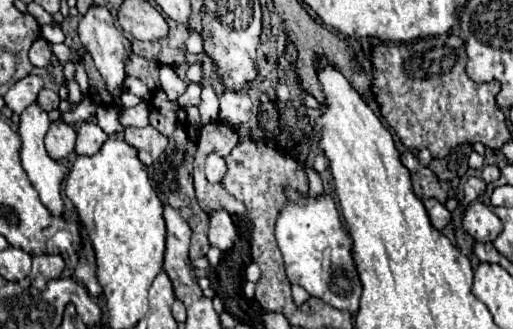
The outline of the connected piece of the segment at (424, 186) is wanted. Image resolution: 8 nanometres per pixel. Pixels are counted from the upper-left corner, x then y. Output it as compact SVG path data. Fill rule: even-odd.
M406 150L402 154L402 164L410 170L413 190L416 196L419 198L436 198L440 202L446 202L446 192L440 188L436 174L430 168L422 166L414 152Z

